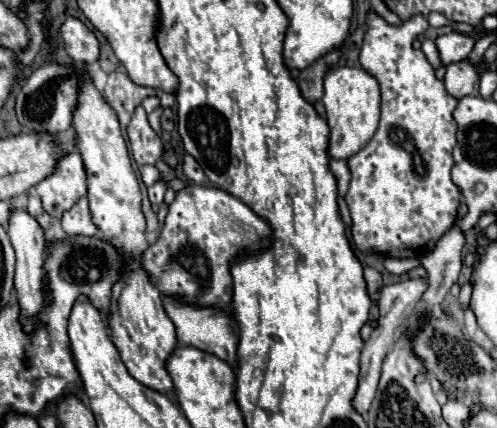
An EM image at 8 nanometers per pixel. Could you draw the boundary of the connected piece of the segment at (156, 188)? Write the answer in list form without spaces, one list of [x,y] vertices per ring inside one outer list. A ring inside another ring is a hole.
[[[159,180],[157,184],[153,184],[151,188],[147,188],[147,192],[149,192],[149,200],[151,200],[151,204],[155,204],[155,206],[159,206],[161,202],[163,202],[163,194],[165,194],[165,188],[167,188],[167,184],[163,182],[163,180]]]

